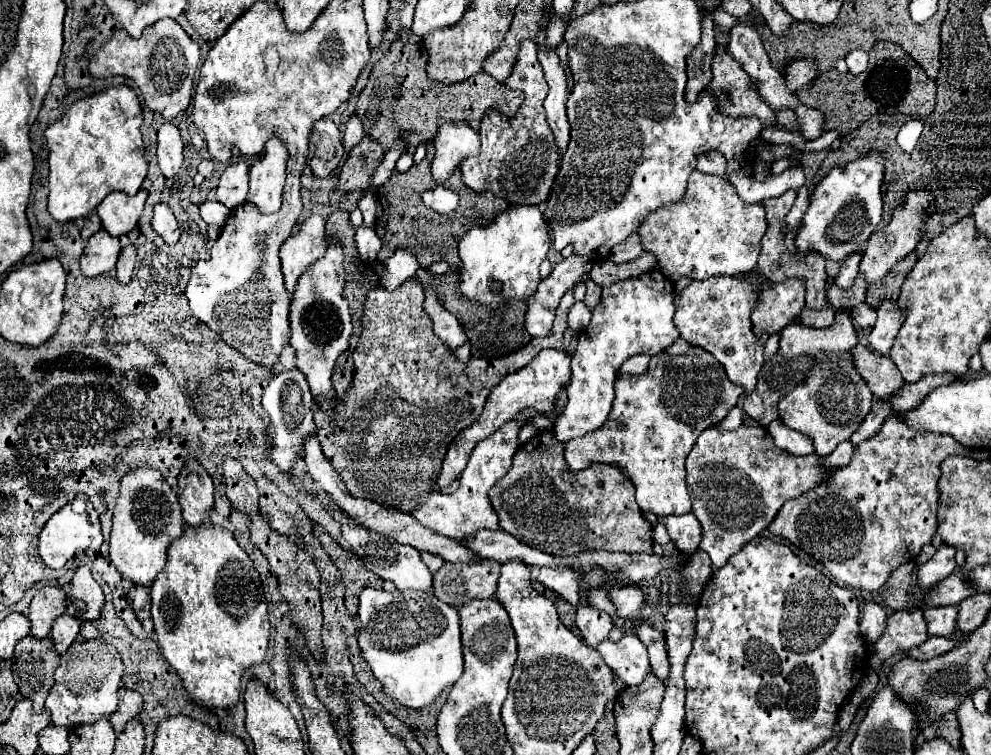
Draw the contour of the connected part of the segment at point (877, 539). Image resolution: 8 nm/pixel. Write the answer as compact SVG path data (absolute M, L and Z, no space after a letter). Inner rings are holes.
M891 414L877 436L861 442L855 448L851 464L837 468L825 484L801 494L797 500L789 500L781 506L775 520L769 524L771 534L787 538L791 544L819 560L829 574L851 590L879 590L887 582L889 574L913 560L921 546L929 544L937 532L937 480L939 466L947 456L973 454L971 448L961 446L955 438L917 430L905 424L903 414Z

